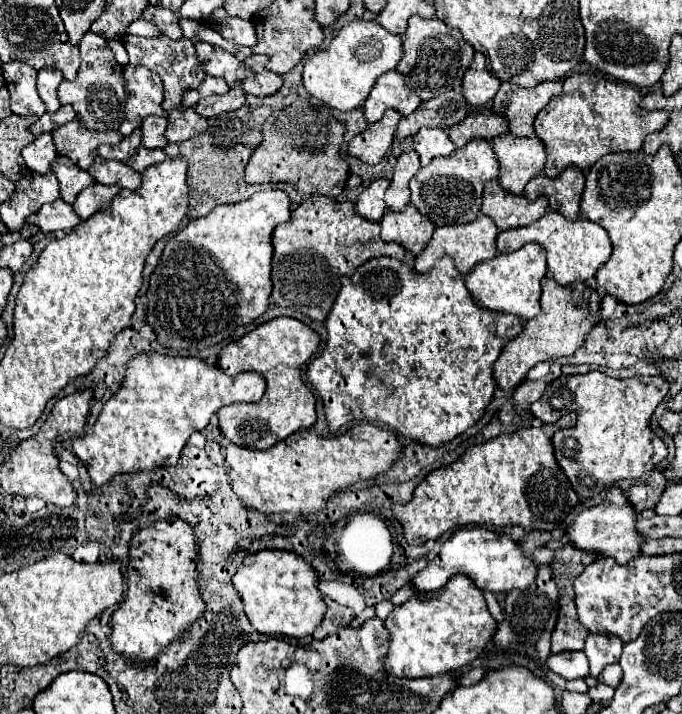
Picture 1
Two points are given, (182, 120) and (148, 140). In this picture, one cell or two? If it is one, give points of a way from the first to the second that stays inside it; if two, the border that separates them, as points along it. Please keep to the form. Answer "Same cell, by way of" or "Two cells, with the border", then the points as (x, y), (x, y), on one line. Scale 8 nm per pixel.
Two cells, with the border (166, 115), (168, 118), (168, 126), (165, 132), (165, 136), (170, 146)

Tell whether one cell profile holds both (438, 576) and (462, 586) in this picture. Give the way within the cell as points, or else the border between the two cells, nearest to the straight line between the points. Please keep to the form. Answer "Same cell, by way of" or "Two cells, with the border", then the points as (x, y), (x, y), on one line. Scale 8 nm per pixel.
Two cells, with the border (417, 595), (425, 597), (436, 593), (436, 591), (443, 589), (444, 585), (447, 585), (448, 581), (457, 574), (467, 575), (483, 591)

